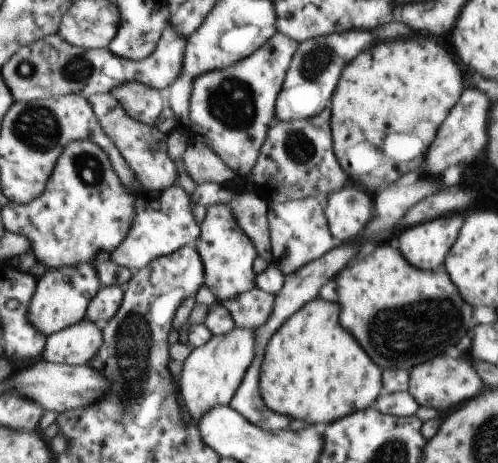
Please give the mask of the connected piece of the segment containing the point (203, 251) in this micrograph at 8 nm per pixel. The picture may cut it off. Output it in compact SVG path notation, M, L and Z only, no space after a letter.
M212 204L206 210L206 216L200 225L200 234L195 249L204 266L204 286L210 288L218 301L230 300L255 287L256 273L253 269L254 259L258 256L254 243L236 224L232 208L226 204Z

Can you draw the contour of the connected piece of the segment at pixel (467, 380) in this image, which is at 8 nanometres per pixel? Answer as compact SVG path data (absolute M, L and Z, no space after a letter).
M446 354L416 365L409 370L409 393L420 407L434 410L448 410L460 406L463 402L474 398L482 390L482 380L469 360L463 357L452 358Z

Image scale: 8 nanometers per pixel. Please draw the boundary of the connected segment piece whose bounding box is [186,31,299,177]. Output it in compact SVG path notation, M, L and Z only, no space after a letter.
M276 31L276 34L256 52L249 54L228 68L206 72L206 74L198 76L192 84L192 94L189 100L190 112L187 114L186 120L192 141L206 144L210 150L214 150L235 174L250 176L258 160L261 146L266 142L269 128L276 121L276 99L282 90L286 71L298 46L299 42Z

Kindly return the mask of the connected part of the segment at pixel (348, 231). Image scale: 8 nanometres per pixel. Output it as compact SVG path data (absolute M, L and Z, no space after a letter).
M345 186L338 192L332 192L324 201L324 214L328 221L328 228L338 244L352 240L358 230L370 220L370 198L354 188Z

